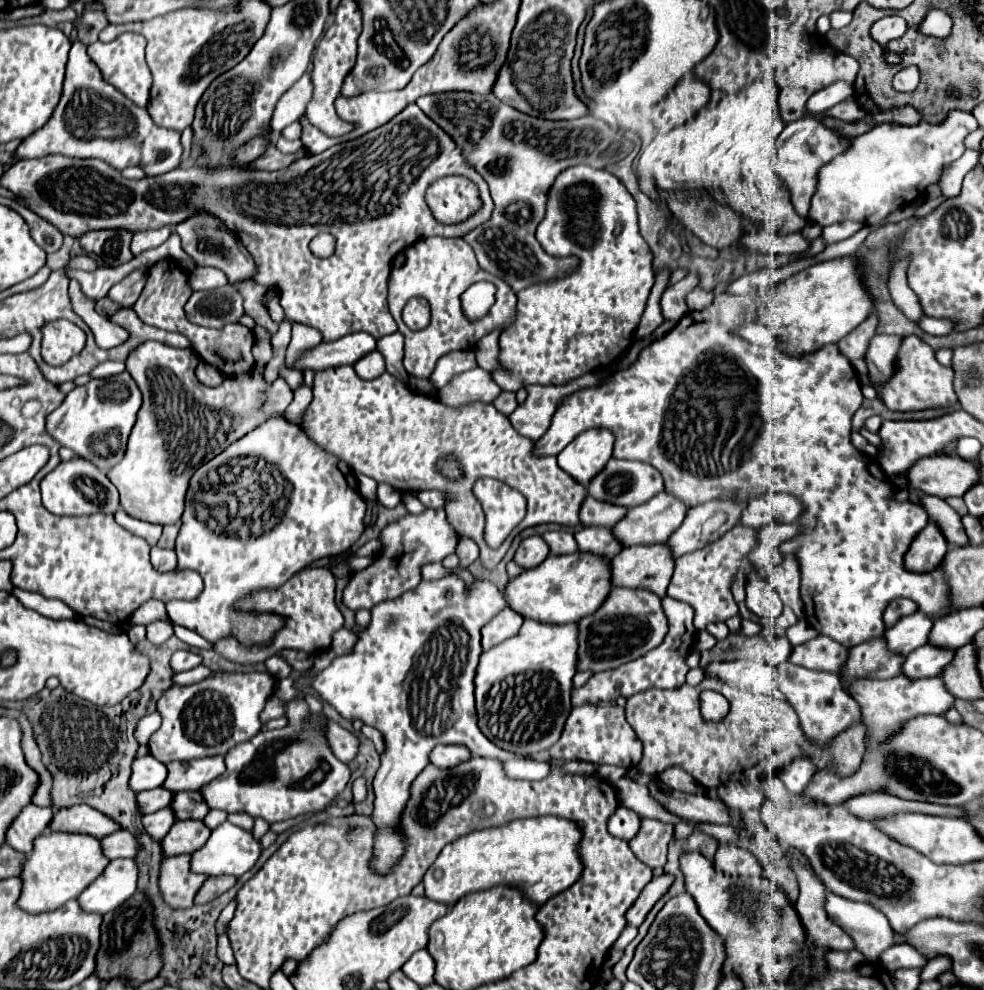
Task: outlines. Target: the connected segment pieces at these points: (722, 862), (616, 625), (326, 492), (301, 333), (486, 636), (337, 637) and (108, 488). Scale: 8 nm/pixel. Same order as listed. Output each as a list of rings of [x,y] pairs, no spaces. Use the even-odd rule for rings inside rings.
[[[720,844],[714,856],[714,868],[728,876],[758,876],[762,872],[760,862],[748,852],[732,844]]]
[[[612,588],[606,602],[590,616],[582,618],[578,622],[580,626],[580,648],[578,648],[578,670],[592,670],[602,672],[610,668],[618,668],[630,660],[636,660],[638,656],[644,656],[658,644],[662,644],[668,622],[662,610],[662,600],[650,592],[640,588]],[[606,618],[606,626],[604,626]],[[606,650],[606,656],[604,656]]]
[[[276,418],[276,420],[268,420],[266,424],[262,424],[260,428],[252,430],[250,434],[246,434],[244,438],[240,438],[238,442],[234,442],[232,446],[228,446],[222,454],[218,454],[216,458],[212,458],[210,462],[206,462],[204,466],[200,466],[192,480],[190,480],[190,488],[186,494],[186,510],[182,514],[182,526],[176,538],[176,554],[178,554],[178,568],[190,568],[196,570],[202,580],[204,580],[204,590],[200,592],[198,598],[194,600],[170,600],[170,604],[166,604],[168,616],[172,618],[174,624],[184,626],[188,630],[194,630],[196,634],[200,634],[204,640],[208,642],[216,642],[224,636],[238,636],[238,640],[242,640],[244,644],[266,644],[274,632],[278,628],[282,628],[282,620],[278,616],[270,616],[270,614],[242,614],[234,610],[234,602],[240,600],[244,594],[256,592],[260,588],[278,588],[284,582],[288,582],[296,572],[300,572],[304,566],[310,566],[312,562],[330,556],[330,554],[342,554],[346,550],[352,548],[352,544],[362,536],[364,532],[364,512],[366,512],[366,500],[360,496],[358,486],[356,486],[356,478],[352,474],[352,470],[346,466],[346,462],[342,462],[338,456],[328,454],[326,450],[322,450],[316,442],[312,442],[308,438],[308,434],[304,434],[304,430],[300,426],[288,424],[284,418]]]
[[[294,322],[292,336],[286,350],[285,365],[291,367],[304,350],[309,350],[322,341],[322,335],[316,329]]]
[[[506,606],[500,614],[496,614],[482,630],[482,648],[490,650],[492,646],[500,644],[506,638],[512,638],[518,634],[524,618],[518,616],[510,606]]]
[[[338,630],[334,634],[334,640],[332,640],[332,650],[336,652],[336,656],[344,656],[346,652],[350,652],[350,648],[354,648],[354,640],[356,640],[356,634],[352,630]]]
[[[76,458],[70,462],[60,462],[40,484],[42,503],[56,516],[90,516],[96,512],[114,514],[120,508],[120,496],[114,484],[108,480],[104,472],[100,472],[94,464],[84,458]]]

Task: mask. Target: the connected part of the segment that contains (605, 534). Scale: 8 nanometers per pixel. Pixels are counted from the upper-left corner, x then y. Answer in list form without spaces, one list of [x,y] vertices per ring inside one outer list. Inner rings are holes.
[[[588,526],[576,532],[574,538],[582,552],[598,552],[604,558],[614,558],[622,550],[622,544],[614,540],[614,534],[608,528]]]

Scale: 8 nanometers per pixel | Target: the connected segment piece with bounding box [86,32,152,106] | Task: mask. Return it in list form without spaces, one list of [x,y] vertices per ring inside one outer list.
[[[126,32],[126,34],[118,36],[116,40],[108,42],[108,44],[94,42],[94,44],[90,44],[86,48],[88,56],[102,70],[104,80],[108,84],[112,84],[114,88],[118,88],[122,94],[126,94],[138,106],[146,106],[148,104],[150,86],[152,86],[152,76],[150,76],[150,70],[148,70],[148,64],[146,64],[144,48],[146,48],[146,38],[140,36],[140,34],[132,34],[132,32]]]

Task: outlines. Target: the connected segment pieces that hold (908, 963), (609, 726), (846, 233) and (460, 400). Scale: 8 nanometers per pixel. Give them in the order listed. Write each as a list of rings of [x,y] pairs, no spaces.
[[[907,944],[894,945],[884,951],[879,959],[891,973],[900,968],[924,968],[928,962],[916,949]]]
[[[584,704],[572,708],[560,740],[550,748],[550,756],[564,760],[584,760],[592,764],[614,764],[634,768],[642,758],[642,742],[626,722],[624,708],[612,704]]]
[[[844,220],[844,222],[838,222],[838,224],[830,224],[822,230],[822,238],[830,244],[830,242],[840,242],[840,240],[846,240],[850,236],[854,236],[864,224],[862,222],[850,222],[850,220]]]
[[[474,368],[470,372],[452,376],[450,384],[438,392],[438,398],[448,406],[464,406],[476,400],[490,404],[500,392],[502,390],[486,370]]]

